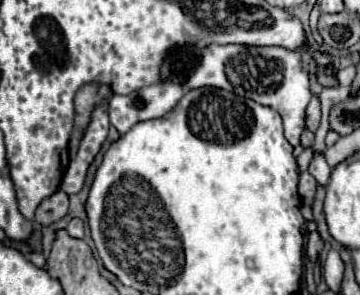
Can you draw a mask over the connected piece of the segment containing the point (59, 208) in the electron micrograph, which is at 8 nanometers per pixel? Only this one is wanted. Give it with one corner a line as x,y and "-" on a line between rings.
61,189
57,193
53,193
51,197
47,197
39,207
37,207
37,213
35,213
35,219
39,223
53,223
61,217
65,217
67,213
67,207
69,207
69,199
67,199
67,193
63,193

